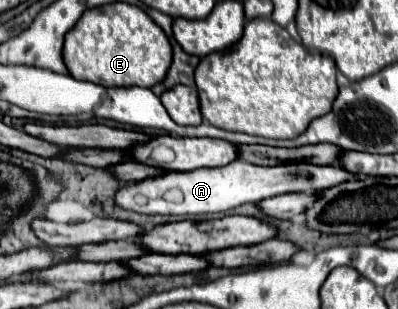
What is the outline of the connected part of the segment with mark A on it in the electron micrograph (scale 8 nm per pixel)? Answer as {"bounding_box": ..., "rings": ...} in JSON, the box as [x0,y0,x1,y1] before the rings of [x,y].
{"bounding_box":[115,160,353,214],"rings":[[[243,160],[221,168],[199,168],[191,172],[167,172],[139,184],[123,186],[115,200],[121,208],[141,214],[217,214],[247,202],[259,202],[277,194],[317,192],[353,180],[343,166],[313,166],[307,162],[289,162],[281,166],[255,166]]]}

